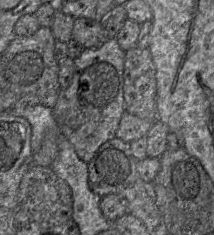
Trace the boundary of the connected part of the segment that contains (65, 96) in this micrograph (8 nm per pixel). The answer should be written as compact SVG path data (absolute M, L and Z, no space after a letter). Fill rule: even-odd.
M107 39L95 48L84 48L74 59L74 74L69 86L59 93L53 115L60 132L72 144L78 157L88 163L99 147L116 136L124 103L125 51L116 39Z

